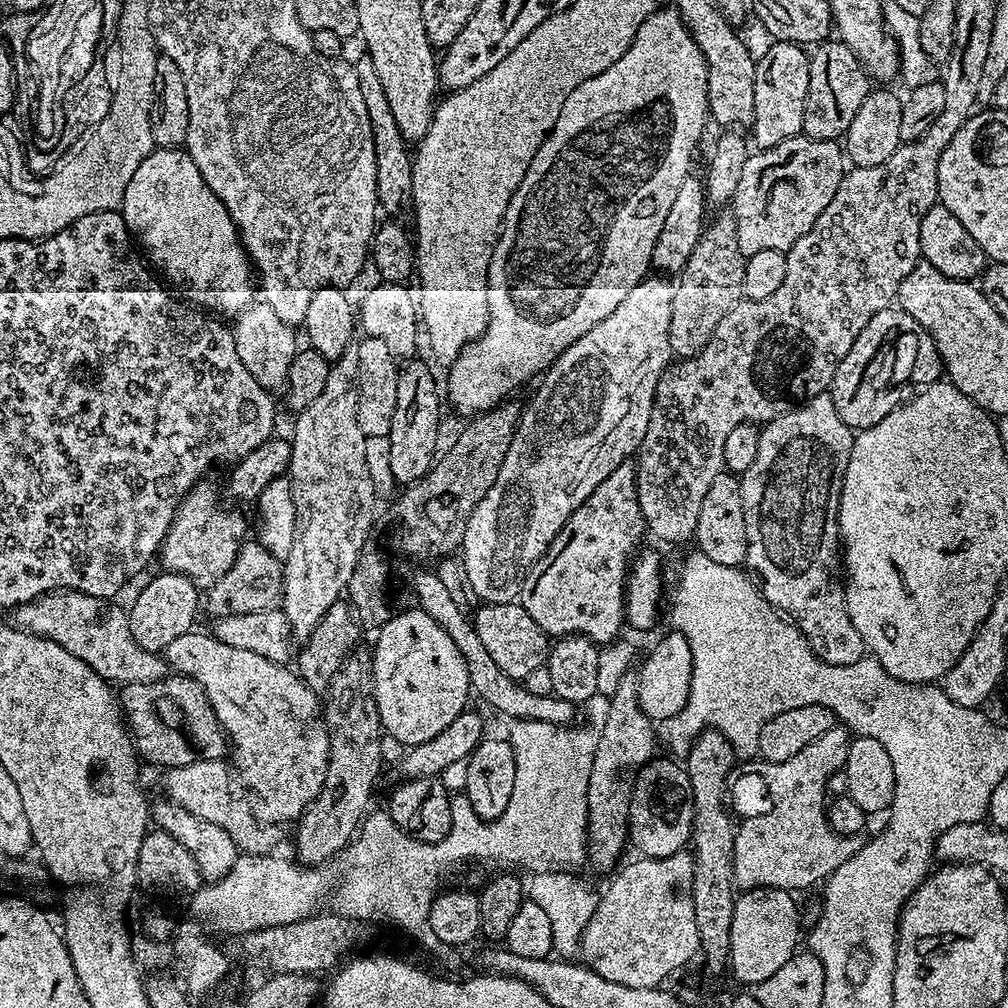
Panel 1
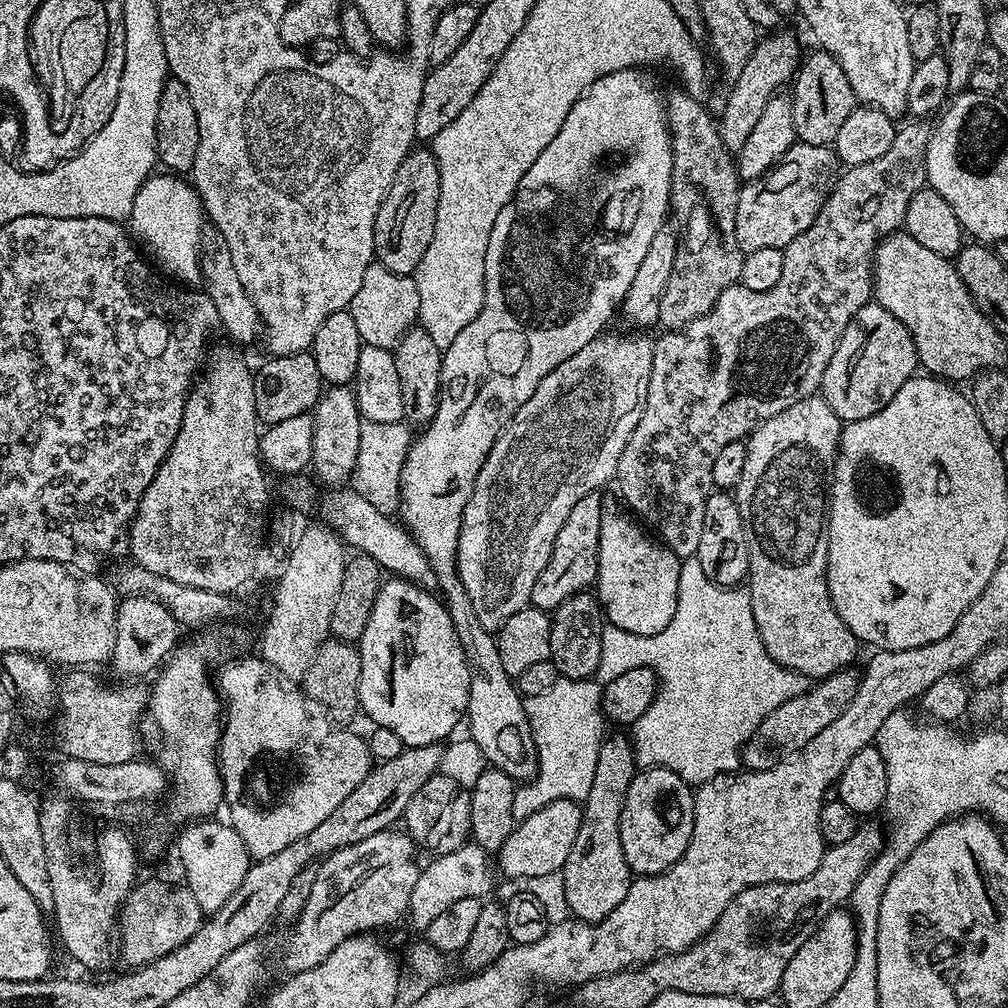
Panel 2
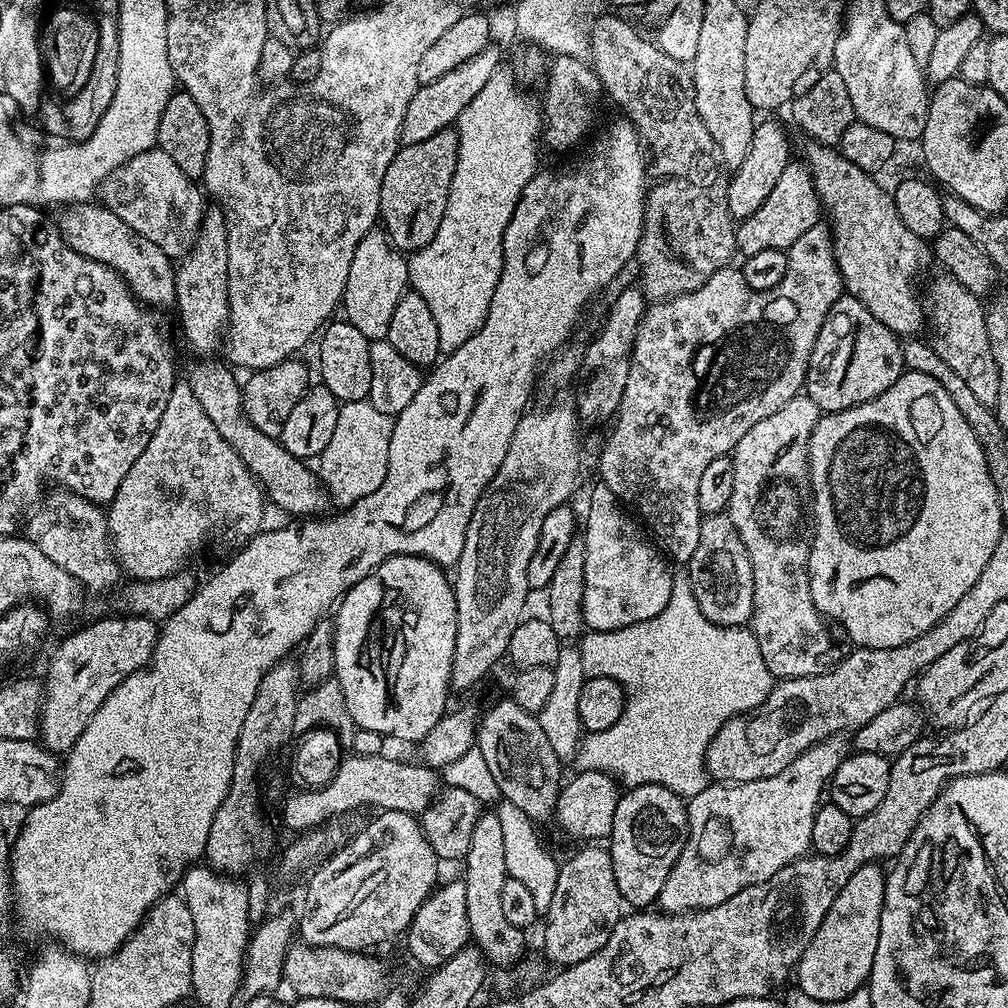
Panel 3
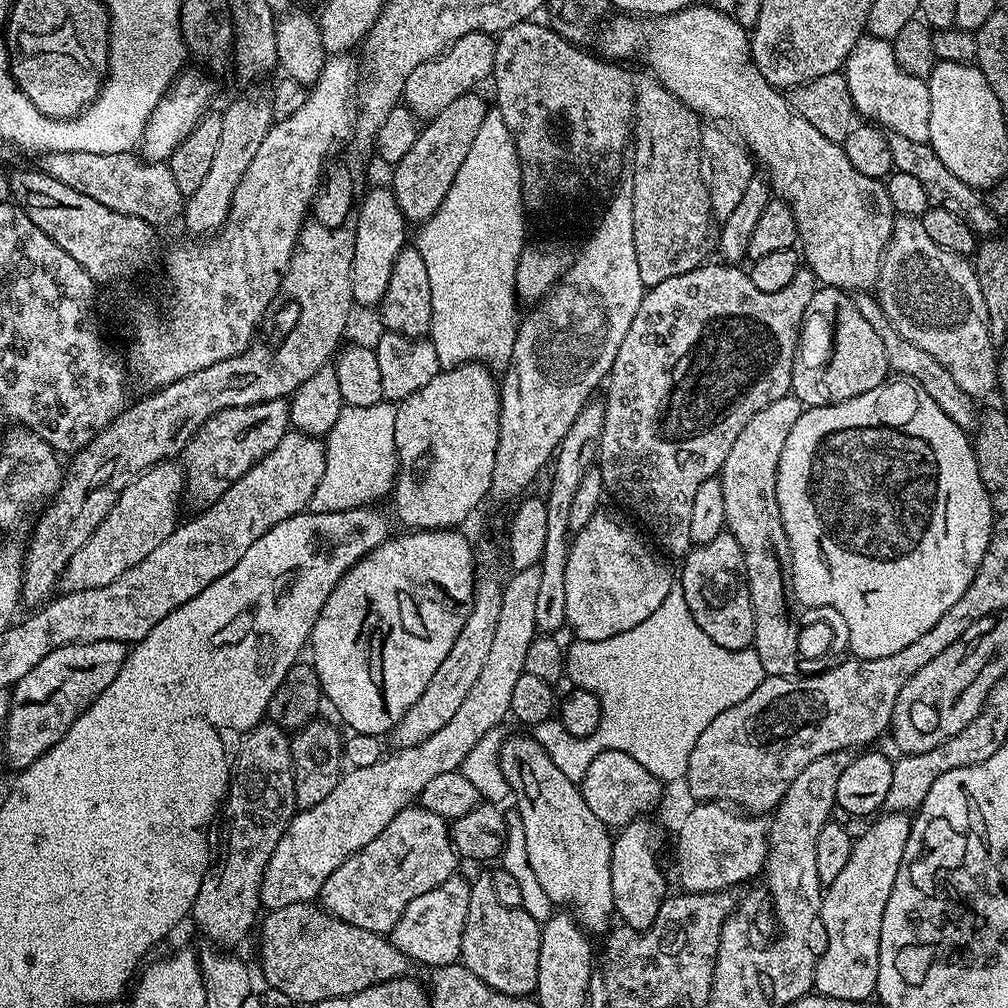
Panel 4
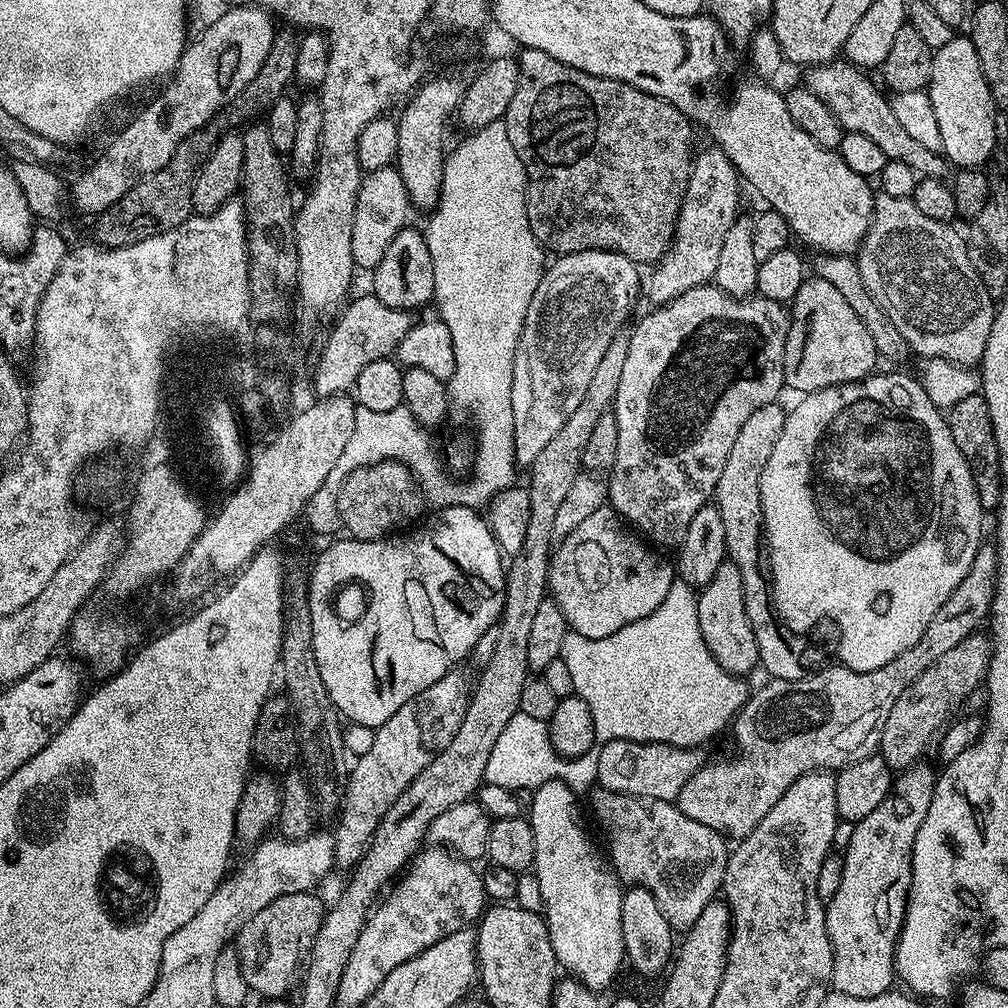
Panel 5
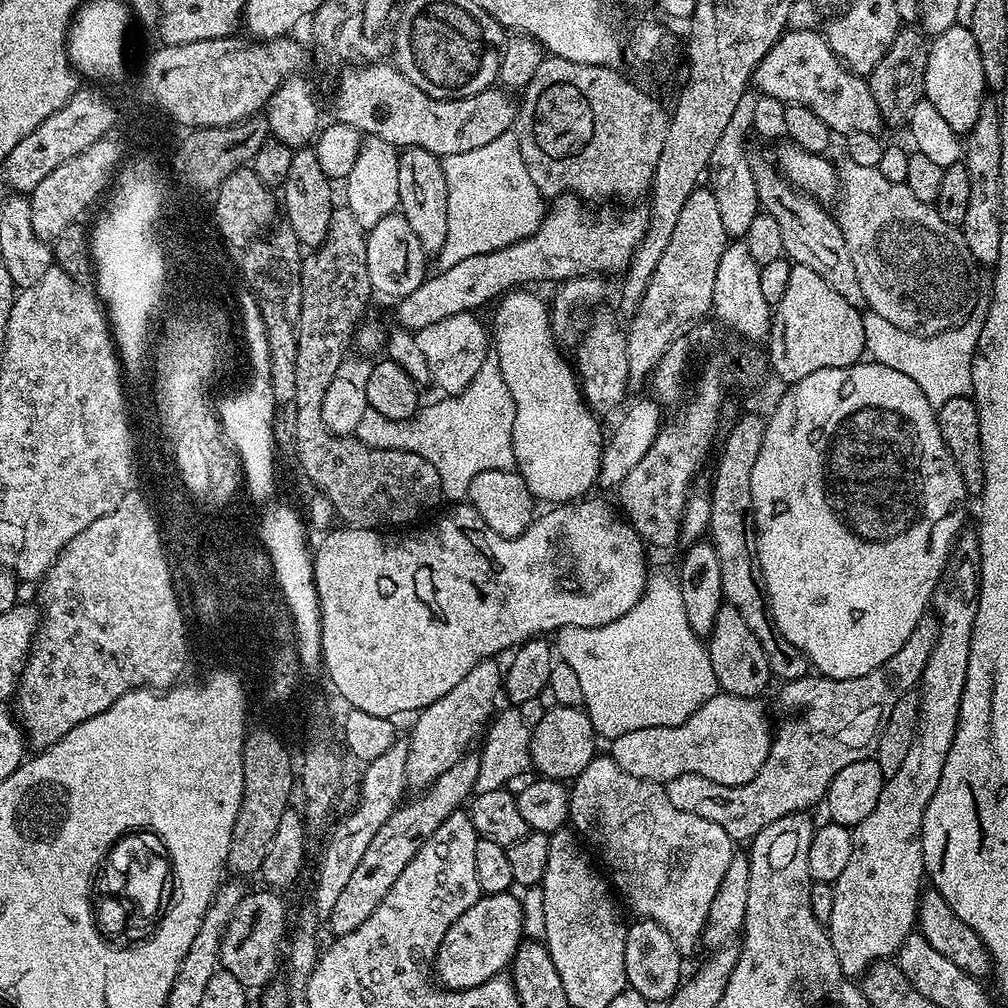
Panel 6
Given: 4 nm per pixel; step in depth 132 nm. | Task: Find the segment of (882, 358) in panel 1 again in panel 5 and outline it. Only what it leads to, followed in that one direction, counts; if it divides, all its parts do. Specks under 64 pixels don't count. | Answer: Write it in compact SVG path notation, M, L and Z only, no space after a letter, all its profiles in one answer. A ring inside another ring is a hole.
M819 278L805 279L804 285L798 290L798 294L790 302L790 315L788 317L788 333L786 334L786 358L784 359L784 382L789 389L800 392L796 394L807 394L817 392L823 388L830 386L838 386L839 384L853 384L856 380L865 380L867 376L873 375L877 371L876 363L878 357L876 355L876 347L874 346L874 338L870 338L870 333L866 331L866 326L862 326L862 318L858 318L858 314L854 314L854 310L847 304L846 298L842 298L842 294L834 286L830 286L830 282Z

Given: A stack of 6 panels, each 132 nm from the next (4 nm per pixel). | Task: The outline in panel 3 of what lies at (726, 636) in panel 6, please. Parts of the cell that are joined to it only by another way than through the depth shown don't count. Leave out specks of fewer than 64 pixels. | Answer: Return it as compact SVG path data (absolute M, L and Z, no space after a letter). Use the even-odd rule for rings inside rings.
M727 511L704 516L698 530L698 546L694 558L686 565L690 590L698 610L710 622L723 628L739 628L752 619L754 606L754 570L750 566L750 554L742 546L742 534Z

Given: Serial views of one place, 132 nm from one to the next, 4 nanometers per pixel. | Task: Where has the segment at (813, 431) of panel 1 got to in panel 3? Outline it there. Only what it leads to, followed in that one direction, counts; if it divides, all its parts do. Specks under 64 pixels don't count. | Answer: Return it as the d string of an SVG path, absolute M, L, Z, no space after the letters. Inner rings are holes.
M806 394L790 398L790 402L782 406L782 410L774 410L770 418L754 422L754 426L750 426L746 434L742 434L730 453L734 462L734 494L730 494L726 511L734 526L738 526L738 534L742 534L742 546L746 546L746 554L750 554L750 566L754 570L754 606L750 627L758 650L762 650L762 662L766 662L772 677L780 680L816 675L821 671L823 664L820 663L832 644L832 636L827 628L829 625L814 606L808 577L808 439L821 415L820 407Z

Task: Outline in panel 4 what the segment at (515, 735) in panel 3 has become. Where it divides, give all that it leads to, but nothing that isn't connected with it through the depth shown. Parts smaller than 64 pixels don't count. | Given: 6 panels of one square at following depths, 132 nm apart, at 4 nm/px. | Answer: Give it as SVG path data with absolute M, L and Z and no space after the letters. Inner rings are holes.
M532 734L509 735L500 748L499 766L514 798L516 794L514 809L525 827L526 851L539 885L553 905L568 907L565 909L570 910L585 932L607 933L614 920L610 882L613 837L608 825L586 806L578 784L554 766L551 754Z

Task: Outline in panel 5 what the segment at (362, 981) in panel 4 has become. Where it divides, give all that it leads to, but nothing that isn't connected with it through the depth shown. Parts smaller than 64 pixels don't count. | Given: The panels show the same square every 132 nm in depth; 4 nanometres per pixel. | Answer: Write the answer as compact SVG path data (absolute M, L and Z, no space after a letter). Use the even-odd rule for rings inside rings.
M315 891L282 894L282 898L274 898L270 906L258 910L258 914L242 926L234 947L249 993L256 995L257 992L260 998L279 1000L287 997L292 987L292 991L297 987L302 957L316 937L326 911L326 904L316 895Z

